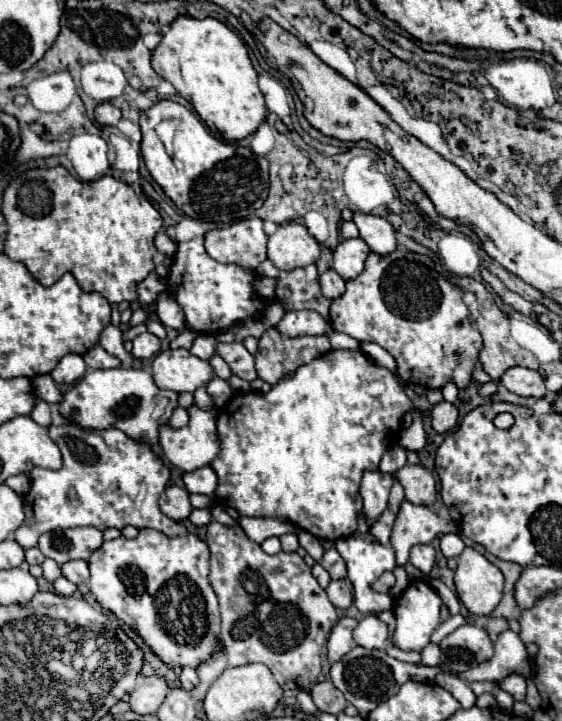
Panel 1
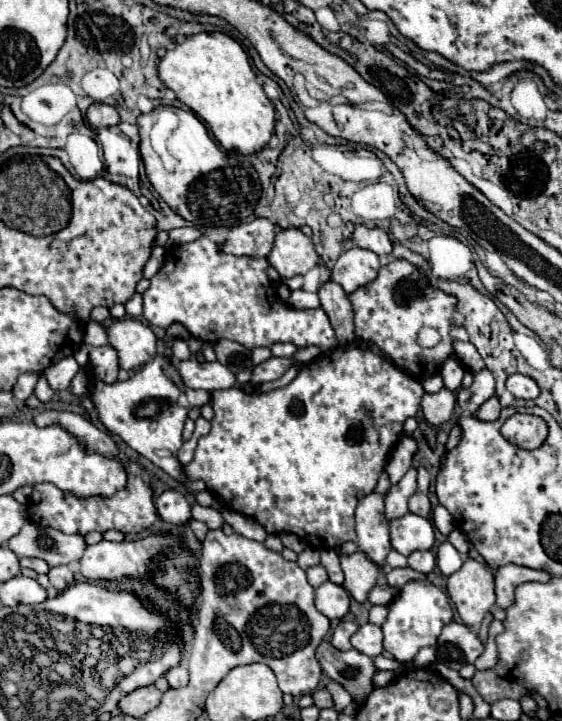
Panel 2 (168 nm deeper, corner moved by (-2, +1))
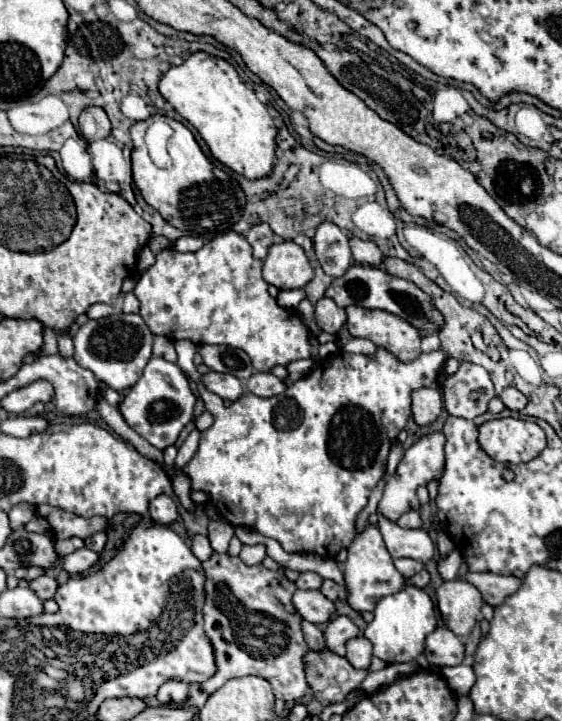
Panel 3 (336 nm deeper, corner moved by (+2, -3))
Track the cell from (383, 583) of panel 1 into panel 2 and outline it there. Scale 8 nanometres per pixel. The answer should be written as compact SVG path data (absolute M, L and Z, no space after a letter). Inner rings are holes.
M406 567L406 569L390 569L388 573L386 573L386 581L392 585L392 587L404 587L404 583L408 583L408 581L412 581L412 579L420 579L422 575L420 573L416 573L416 571L412 571L410 567Z

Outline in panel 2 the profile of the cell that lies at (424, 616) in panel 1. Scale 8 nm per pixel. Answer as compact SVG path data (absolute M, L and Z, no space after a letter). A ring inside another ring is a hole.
M410 581L400 589L398 597L388 605L388 619L382 625L384 649L390 651L392 657L400 661L412 661L422 647L436 645L436 639L444 629L444 625L452 621L454 621L452 605L444 591L440 591L432 583Z

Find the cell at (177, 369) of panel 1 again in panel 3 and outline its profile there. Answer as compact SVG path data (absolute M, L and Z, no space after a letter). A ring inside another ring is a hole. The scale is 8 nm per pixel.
M210 371L210 373L204 375L202 379L204 379L204 385L206 385L212 393L216 393L218 397L222 397L224 401L238 401L238 399L244 395L242 381L236 379L234 375Z

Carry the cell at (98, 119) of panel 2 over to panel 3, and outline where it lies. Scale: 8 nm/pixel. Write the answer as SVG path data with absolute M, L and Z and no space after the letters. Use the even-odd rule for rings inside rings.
M86 107L80 115L80 133L88 143L106 139L110 135L110 121L108 121L108 115L104 113L104 109Z

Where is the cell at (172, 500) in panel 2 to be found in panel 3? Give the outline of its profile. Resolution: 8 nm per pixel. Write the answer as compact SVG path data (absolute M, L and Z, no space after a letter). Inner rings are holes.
M158 495L150 503L150 517L156 523L170 525L178 517L178 505L176 505L176 501L172 497L168 497L168 495Z

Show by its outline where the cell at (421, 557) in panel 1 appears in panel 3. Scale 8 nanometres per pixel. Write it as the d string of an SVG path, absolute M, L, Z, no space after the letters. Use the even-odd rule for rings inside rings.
M394 559L394 565L404 577L412 577L424 569L424 565L414 561L414 559Z

